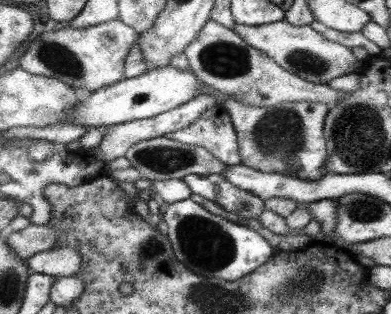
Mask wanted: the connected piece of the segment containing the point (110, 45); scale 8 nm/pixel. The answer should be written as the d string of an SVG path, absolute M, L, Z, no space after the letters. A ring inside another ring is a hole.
M118 18L80 30L61 28L55 32L43 32L33 38L17 64L21 70L32 75L56 78L73 89L85 88L93 92L124 78L125 57L136 43L136 38L136 33Z

